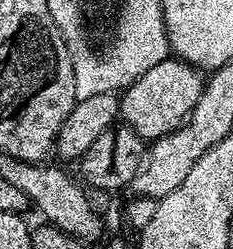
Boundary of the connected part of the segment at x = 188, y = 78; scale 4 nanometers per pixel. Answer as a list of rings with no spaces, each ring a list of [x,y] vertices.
[[[169,58],[158,62],[158,66],[146,70],[146,74],[123,89],[119,119],[146,142],[162,138],[187,122],[194,106],[198,106],[198,98],[204,93],[205,83],[201,69],[182,59]]]

